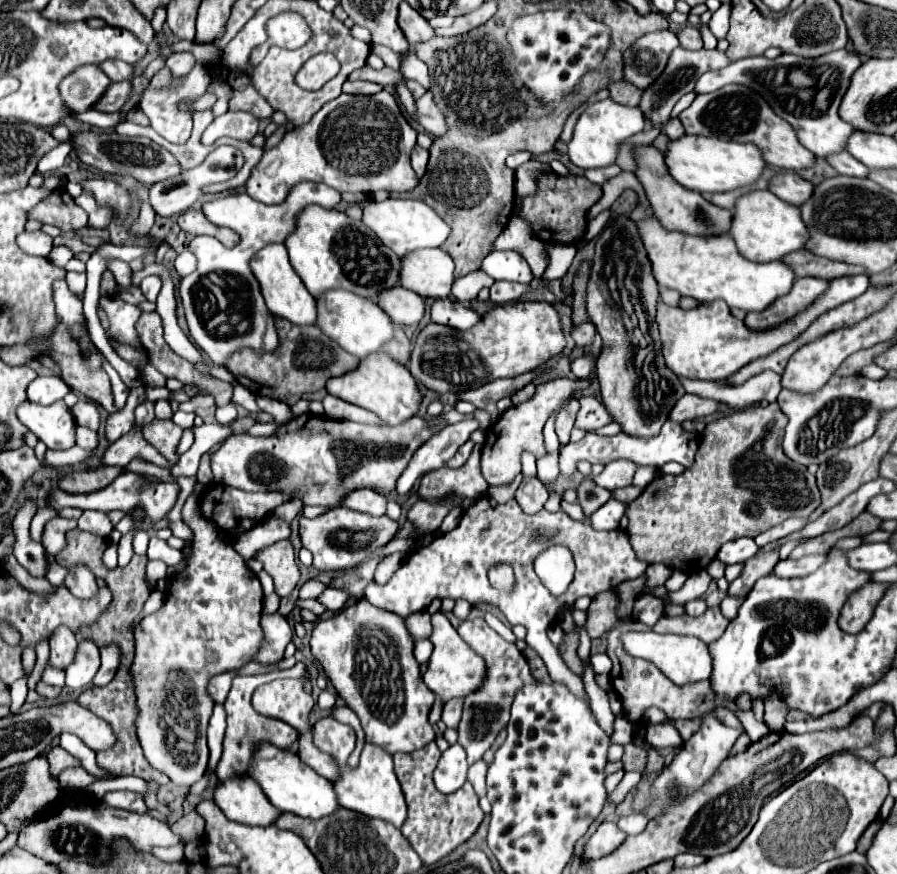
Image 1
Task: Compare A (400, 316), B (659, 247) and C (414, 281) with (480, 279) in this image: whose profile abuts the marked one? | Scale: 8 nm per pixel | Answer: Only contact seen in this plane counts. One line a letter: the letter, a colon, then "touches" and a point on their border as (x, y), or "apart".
A: apart
B: apart
C: touches (451, 286)

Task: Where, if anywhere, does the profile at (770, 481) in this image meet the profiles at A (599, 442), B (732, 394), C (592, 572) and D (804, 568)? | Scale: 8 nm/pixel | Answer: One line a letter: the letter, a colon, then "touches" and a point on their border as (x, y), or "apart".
A: touches (695, 453)
B: touches (746, 408)
C: touches (633, 548)
D: apart

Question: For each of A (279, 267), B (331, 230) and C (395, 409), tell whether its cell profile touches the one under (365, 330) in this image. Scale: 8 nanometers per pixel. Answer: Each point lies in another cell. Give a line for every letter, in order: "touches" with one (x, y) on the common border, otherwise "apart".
A: touches (316, 310)
B: touches (346, 291)
C: touches (369, 355)

